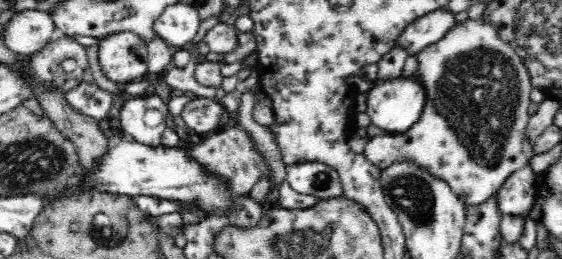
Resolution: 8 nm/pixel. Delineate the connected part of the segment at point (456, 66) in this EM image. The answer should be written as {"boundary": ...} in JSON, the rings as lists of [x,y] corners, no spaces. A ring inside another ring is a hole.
{"boundary":[[[467,20],[451,28],[439,42],[435,42],[435,44],[431,44],[431,46],[428,46],[423,52],[419,52],[419,54],[415,56],[415,59],[411,61],[411,66],[413,66],[414,70],[417,72],[417,77],[421,79],[421,84],[425,85],[427,95],[425,109],[423,110],[421,119],[407,132],[400,134],[385,132],[383,136],[369,139],[367,144],[365,144],[362,153],[363,157],[380,170],[383,170],[386,166],[392,165],[393,162],[410,160],[410,162],[415,162],[417,165],[425,167],[426,170],[429,170],[432,174],[438,176],[438,178],[443,178],[455,194],[457,194],[457,197],[465,203],[465,206],[479,205],[487,201],[489,197],[492,197],[498,192],[504,184],[504,181],[507,180],[511,174],[516,173],[517,170],[521,170],[520,168],[525,166],[525,164],[529,165],[531,158],[535,156],[535,153],[533,153],[533,145],[525,141],[525,128],[527,128],[527,122],[529,122],[529,118],[531,118],[531,116],[527,114],[527,107],[530,104],[529,91],[533,86],[530,82],[528,70],[525,68],[523,58],[518,56],[511,46],[505,44],[500,39],[500,35],[497,34],[494,26],[489,26],[482,22],[482,20]]]}

